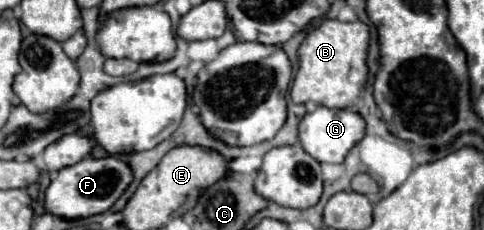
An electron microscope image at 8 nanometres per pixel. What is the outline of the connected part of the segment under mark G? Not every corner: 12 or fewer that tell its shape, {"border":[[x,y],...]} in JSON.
{"border":[[317,107],[299,125],[303,149],[343,163],[365,137],[357,111]]}

